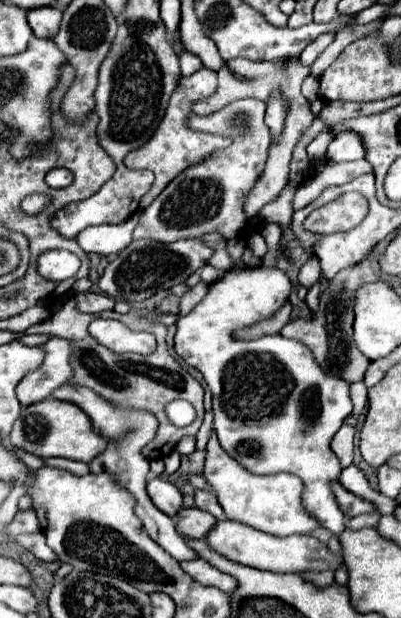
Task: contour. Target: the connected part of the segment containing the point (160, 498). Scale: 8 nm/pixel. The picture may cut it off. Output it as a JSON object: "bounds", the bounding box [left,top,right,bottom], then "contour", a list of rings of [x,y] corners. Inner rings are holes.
{"bounds":[148,477,182,517],"contour":[[[160,477],[150,479],[148,493],[150,493],[150,499],[154,501],[154,505],[162,513],[166,513],[170,517],[176,517],[178,515],[178,511],[182,507],[182,493],[168,479],[160,479]]]}

